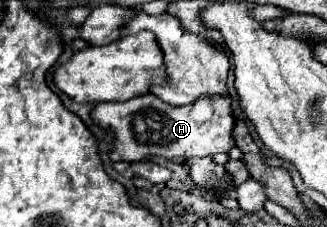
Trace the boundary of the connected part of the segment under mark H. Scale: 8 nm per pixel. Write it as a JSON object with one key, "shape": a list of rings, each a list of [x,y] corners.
{"shape":[[[151,92],[137,96],[127,102],[101,102],[95,104],[91,110],[91,118],[99,128],[111,130],[113,134],[113,150],[109,152],[111,162],[141,162],[149,160],[151,156],[163,156],[167,160],[187,160],[187,158],[203,158],[203,156],[213,156],[217,152],[227,152],[233,148],[233,112],[229,104],[229,96],[201,96],[193,104],[185,106],[169,106]]]}

